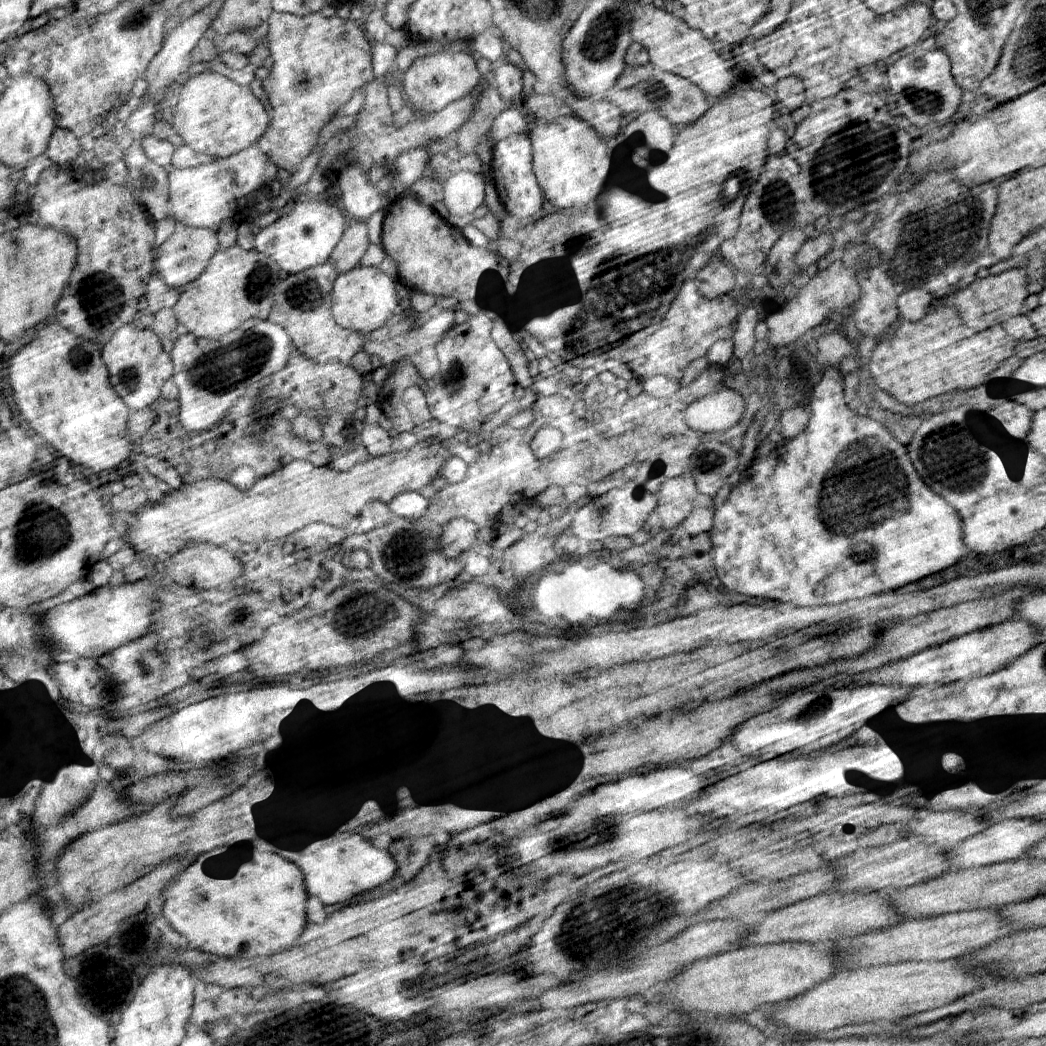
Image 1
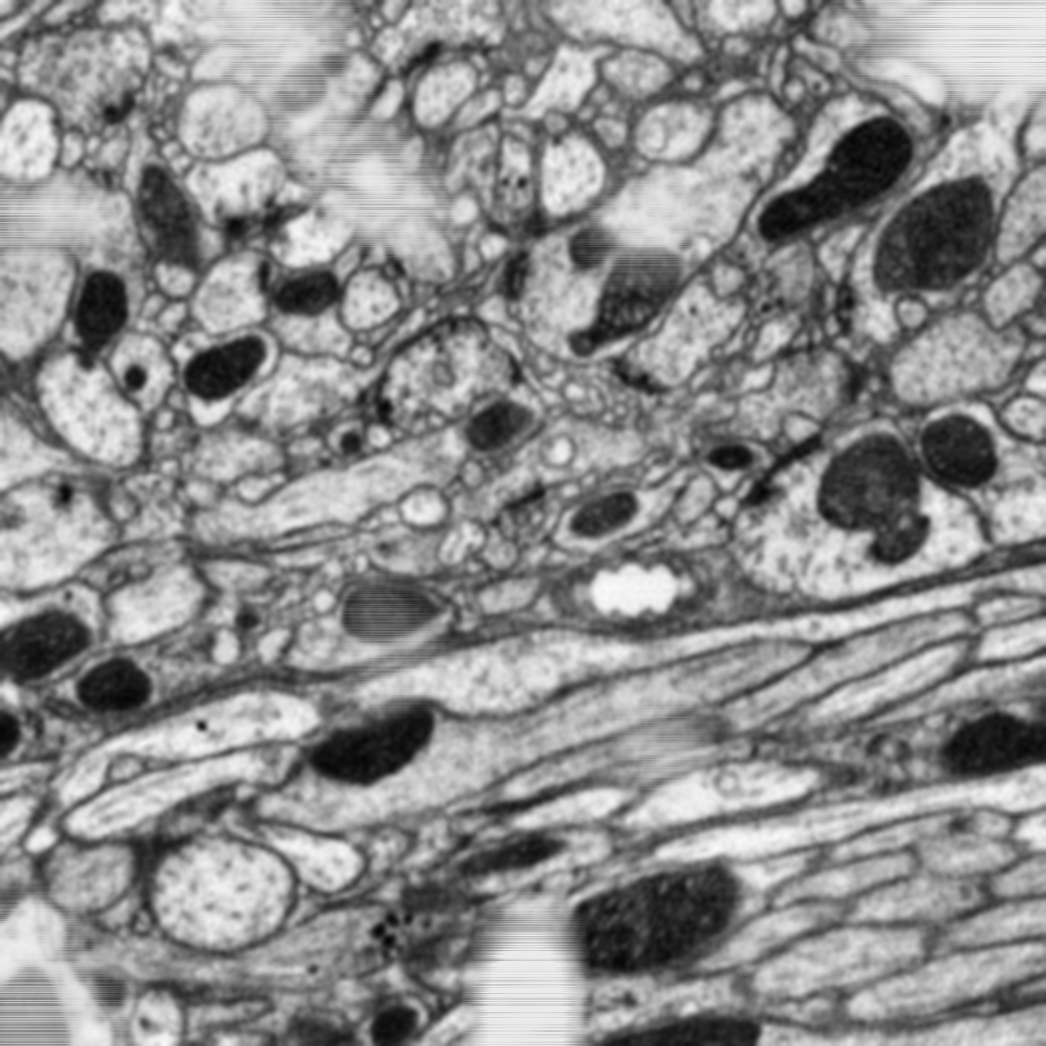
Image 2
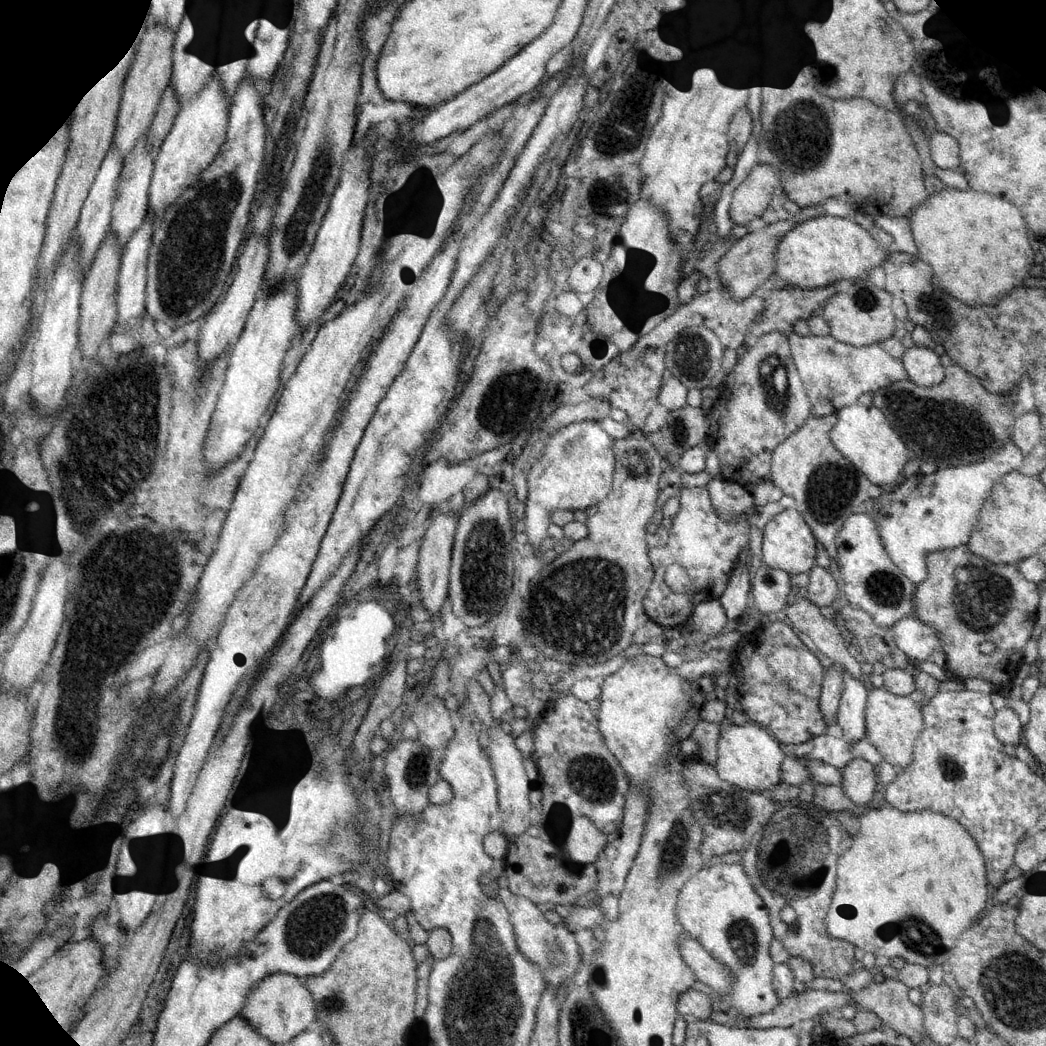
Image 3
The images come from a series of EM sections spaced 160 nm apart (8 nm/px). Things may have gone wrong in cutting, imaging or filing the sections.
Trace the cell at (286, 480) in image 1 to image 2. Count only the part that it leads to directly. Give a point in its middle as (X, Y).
(498, 423)

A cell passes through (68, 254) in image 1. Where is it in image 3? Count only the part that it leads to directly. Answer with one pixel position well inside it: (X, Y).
(976, 245)

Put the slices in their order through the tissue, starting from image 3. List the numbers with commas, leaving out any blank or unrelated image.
3, 2, 1

